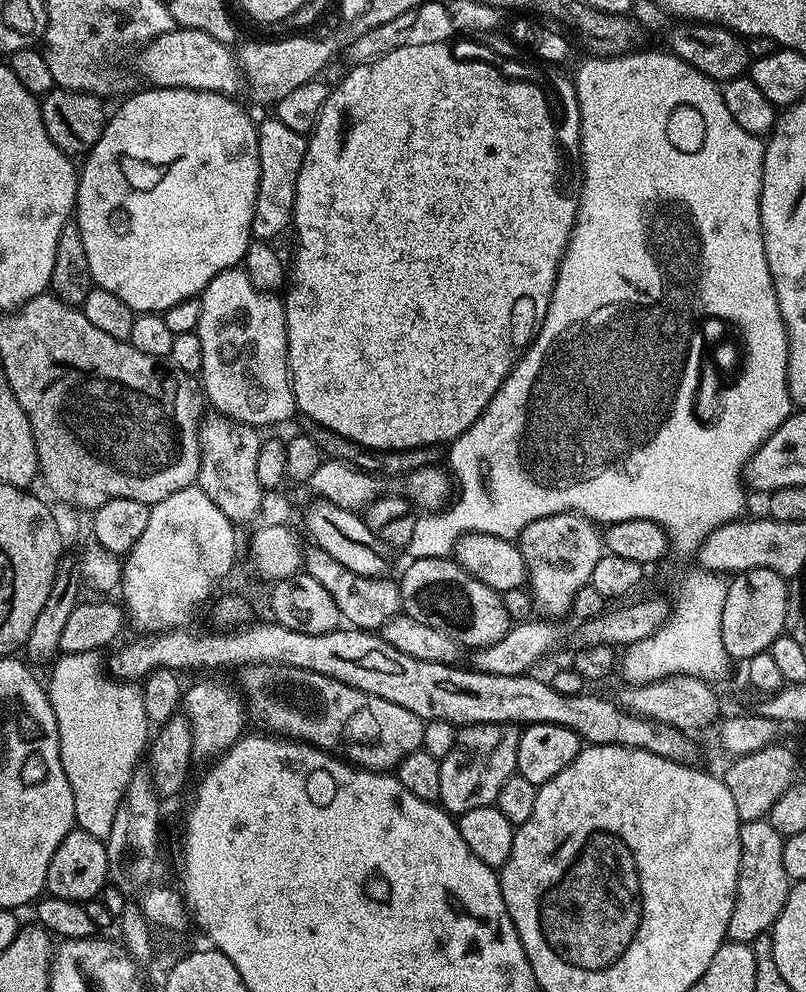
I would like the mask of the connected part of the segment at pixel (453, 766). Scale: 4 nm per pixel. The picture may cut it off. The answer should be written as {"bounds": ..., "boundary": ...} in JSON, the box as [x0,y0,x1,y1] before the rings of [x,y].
{"bounds":[439,724,521,818],"boundary":[[[466,724],[457,731],[450,754],[446,754],[446,758],[440,761],[442,790],[439,803],[445,812],[459,818],[463,812],[491,808],[495,805],[498,790],[502,790],[502,782],[506,782],[506,778],[510,778],[516,772],[520,733],[521,729],[515,724]]]}

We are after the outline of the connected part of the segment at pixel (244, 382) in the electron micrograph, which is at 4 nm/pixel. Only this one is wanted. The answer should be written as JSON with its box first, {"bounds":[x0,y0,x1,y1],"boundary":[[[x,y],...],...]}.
{"bounds":[195,267,297,426],"boundary":[[[243,267],[222,270],[204,287],[198,297],[202,318],[198,318],[195,334],[202,342],[202,366],[198,379],[202,391],[217,409],[234,417],[238,422],[261,426],[280,424],[297,415],[296,399],[292,393],[292,378],[288,374],[288,335],[284,302],[276,292],[264,292],[250,280]]]}

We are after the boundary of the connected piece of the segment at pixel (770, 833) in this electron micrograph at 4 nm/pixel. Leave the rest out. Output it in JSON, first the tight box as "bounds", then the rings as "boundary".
{"bounds":[728,818,790,944],"boundary":[[[768,818],[762,820],[745,820],[740,826],[740,865],[738,866],[738,882],[736,883],[736,901],[734,910],[730,910],[730,926],[728,940],[736,940],[740,944],[752,944],[760,935],[767,933],[773,922],[782,914],[782,906],[786,906],[786,898],[790,881],[786,874],[786,866],[782,866],[782,846],[785,837],[771,825]]]}

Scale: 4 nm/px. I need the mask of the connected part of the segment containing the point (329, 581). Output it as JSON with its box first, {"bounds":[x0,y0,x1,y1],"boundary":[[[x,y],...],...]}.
{"bounds":[303,546,401,630],"boundary":[[[315,546],[305,551],[303,571],[314,578],[314,582],[319,582],[330,594],[330,598],[334,598],[334,606],[338,606],[341,617],[351,627],[380,630],[393,617],[401,615],[400,585],[395,579],[354,574],[354,570],[346,570],[338,558],[330,558],[326,550]]]}

